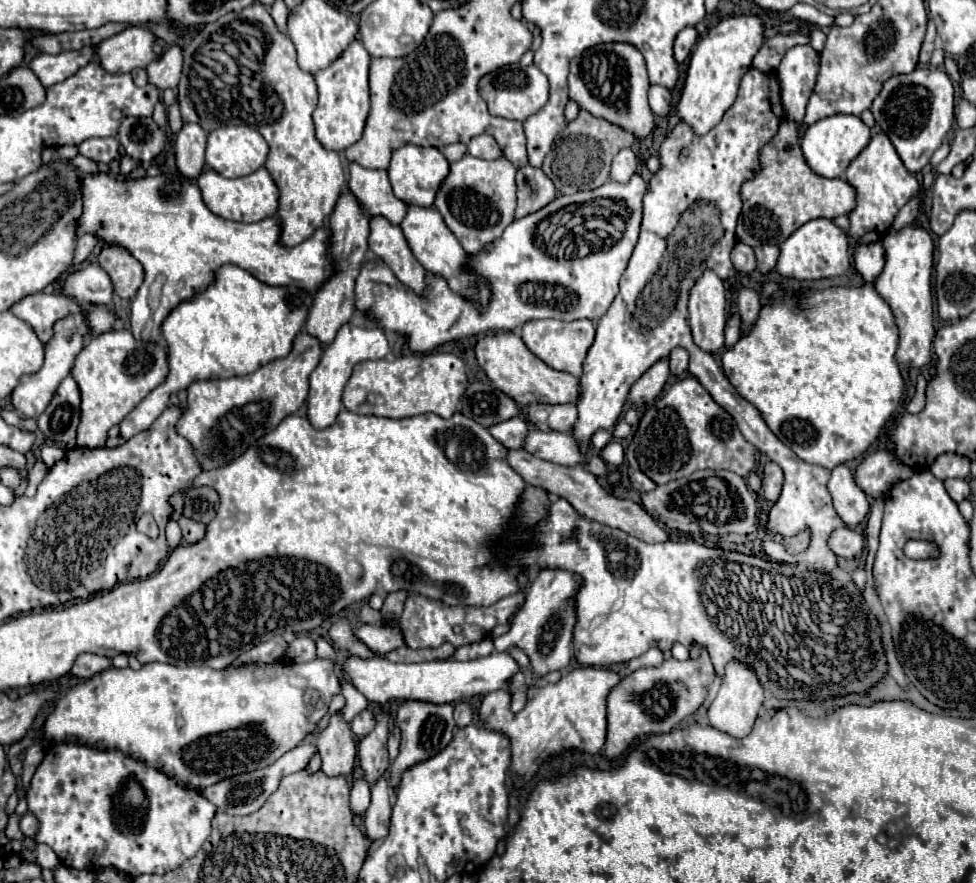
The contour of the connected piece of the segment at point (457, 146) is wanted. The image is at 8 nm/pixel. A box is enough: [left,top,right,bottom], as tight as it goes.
[442,143,466,163]

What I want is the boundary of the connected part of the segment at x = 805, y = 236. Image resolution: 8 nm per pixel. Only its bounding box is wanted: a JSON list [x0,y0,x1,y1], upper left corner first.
[774,219,850,279]

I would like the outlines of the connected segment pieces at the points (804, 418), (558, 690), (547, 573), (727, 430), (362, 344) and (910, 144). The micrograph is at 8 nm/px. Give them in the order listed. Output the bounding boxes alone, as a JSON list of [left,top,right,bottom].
[[722,241,904,469],[480,667,620,785],[492,569,582,677],[626,377,756,485],[308,323,390,429],[870,67,954,173]]

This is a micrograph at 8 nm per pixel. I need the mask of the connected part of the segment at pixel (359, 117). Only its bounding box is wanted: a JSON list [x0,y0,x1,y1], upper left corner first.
[314,39,372,151]

